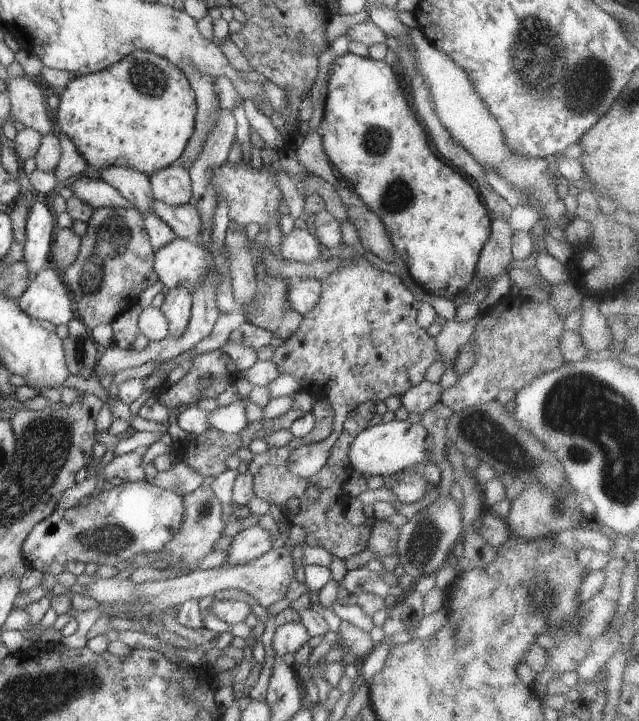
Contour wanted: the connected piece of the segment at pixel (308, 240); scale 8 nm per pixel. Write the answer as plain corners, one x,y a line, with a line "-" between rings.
294,228
288,237
281,238
281,254
286,261
312,263
321,258
321,243
307,229

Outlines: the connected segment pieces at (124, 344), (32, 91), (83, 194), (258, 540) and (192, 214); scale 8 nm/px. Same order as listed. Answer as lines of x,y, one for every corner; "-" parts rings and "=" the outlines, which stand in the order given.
138,305
122,312
115,317
109,324
114,331
114,338
111,346
120,349
130,348
134,351
145,350
151,341
139,330
139,317
142,308
=
26,75
18,78
10,76
5,82
5,88
12,107
10,118
14,122
22,122
25,127
36,130
43,136
55,133
46,100
40,95
36,84
30,82
=
82,178
70,187
74,189
75,197
94,209
101,207
136,209
128,199
120,195
117,189
101,179
=
256,524
234,536
234,540
227,550
227,562
231,564
249,563
271,550
272,545
270,532
264,530
260,524
=
153,200
151,212
158,216
180,239
197,242
201,232
201,219
194,206
185,203
179,206
169,206
164,202

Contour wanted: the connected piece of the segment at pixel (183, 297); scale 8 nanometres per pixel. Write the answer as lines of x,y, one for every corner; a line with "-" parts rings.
180,286
170,289
166,294
164,304
159,310
168,320
170,337
178,337
185,332
191,320
192,306
192,290

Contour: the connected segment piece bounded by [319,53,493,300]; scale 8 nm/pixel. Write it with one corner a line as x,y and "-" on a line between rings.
347,53
340,56
332,68
319,127
328,161
350,184
350,190
382,220
398,259
408,269
414,284
434,297
453,300
474,280
479,255
491,232
491,212
479,190
472,188
471,182
458,170
450,168
432,152
429,136
414,108
408,104
400,75
390,64

